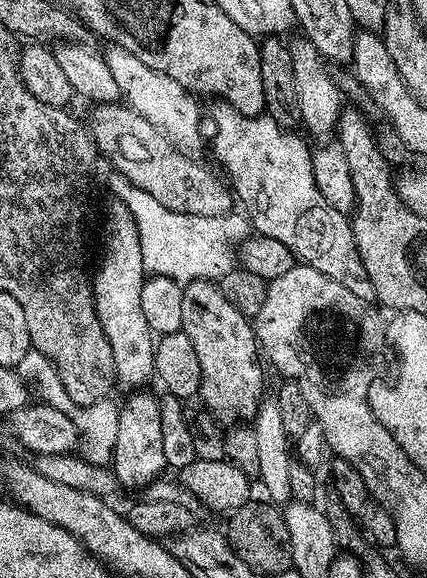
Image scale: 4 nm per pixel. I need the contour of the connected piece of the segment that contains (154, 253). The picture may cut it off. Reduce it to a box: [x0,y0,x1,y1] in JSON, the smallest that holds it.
[108,174,250,286]

